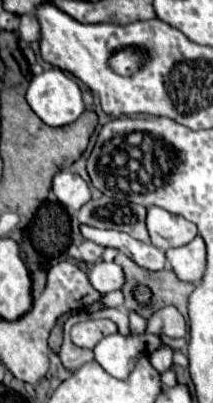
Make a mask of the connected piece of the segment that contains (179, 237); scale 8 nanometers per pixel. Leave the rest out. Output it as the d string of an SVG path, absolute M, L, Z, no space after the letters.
M157 206L147 208L147 230L151 244L161 250L185 246L197 236L197 226L193 222Z

